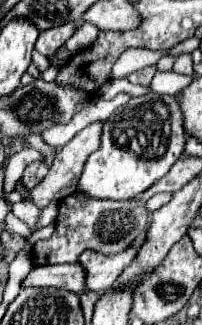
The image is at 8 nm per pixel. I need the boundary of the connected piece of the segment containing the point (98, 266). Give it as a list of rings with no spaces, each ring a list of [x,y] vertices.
[[[128,247],[126,251],[118,255],[102,255],[94,251],[84,251],[78,259],[78,263],[86,271],[86,289],[104,293],[112,287],[112,283],[118,279],[118,275],[132,263],[136,257],[136,249]]]

